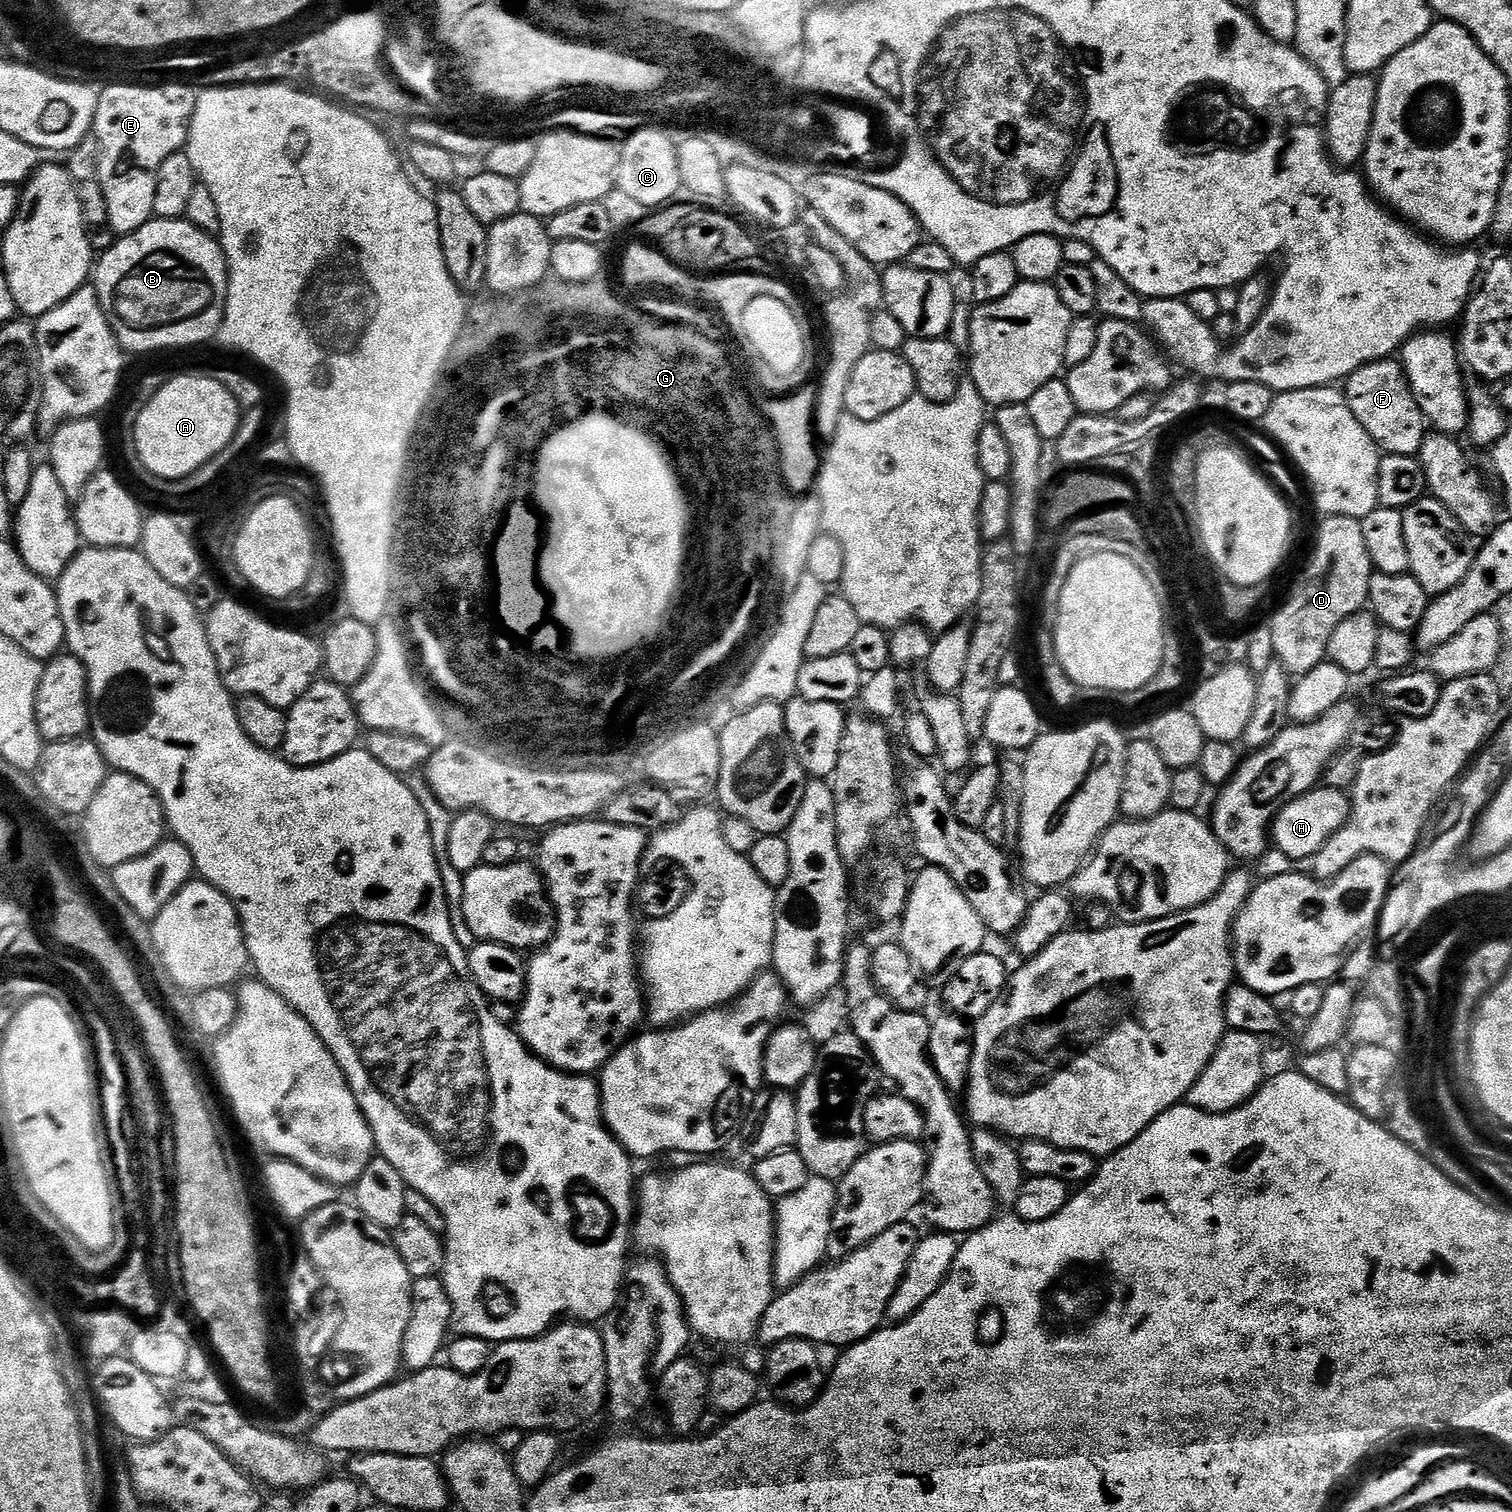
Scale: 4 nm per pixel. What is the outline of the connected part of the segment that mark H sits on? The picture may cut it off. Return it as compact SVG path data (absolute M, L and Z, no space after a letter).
M1327 786L1311 788L1306 794L1294 798L1280 809L1270 829L1271 843L1276 850L1290 858L1310 858L1314 853L1320 852L1322 846L1326 846L1334 833L1344 828L1351 812L1352 802L1345 789Z

